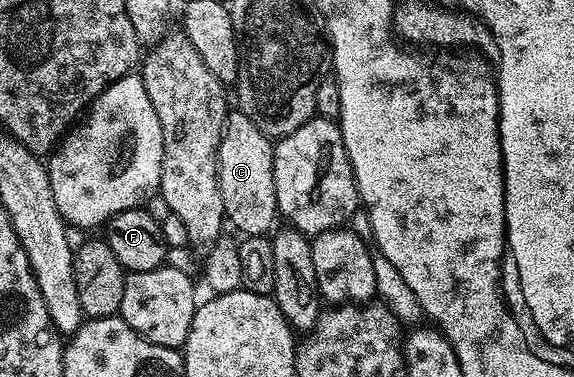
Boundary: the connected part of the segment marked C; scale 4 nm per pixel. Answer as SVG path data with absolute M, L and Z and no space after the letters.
M239 109L230 110L226 114L225 126L221 129L221 143L217 146L217 184L223 197L228 226L242 231L242 236L268 236L274 230L273 222L278 222L273 172L274 146L274 140L263 134L255 121L251 121L251 117Z

